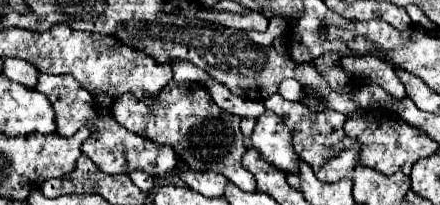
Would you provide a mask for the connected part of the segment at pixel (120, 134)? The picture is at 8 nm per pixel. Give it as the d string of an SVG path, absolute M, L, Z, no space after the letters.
M38 75L38 83L34 85L38 93L44 93L54 109L56 133L62 137L74 135L80 127L90 127L90 141L82 145L82 153L90 157L100 171L116 175L116 173L130 173L130 171L146 171L150 175L164 177L176 169L176 153L168 145L158 145L156 141L144 139L136 133L126 131L116 123L112 111L94 105L94 97L72 77L72 75Z

